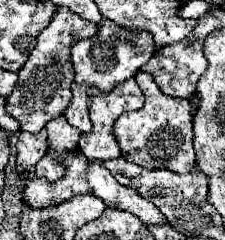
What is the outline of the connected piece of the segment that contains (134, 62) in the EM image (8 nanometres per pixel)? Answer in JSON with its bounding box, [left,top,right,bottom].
[62,20,156,132]

